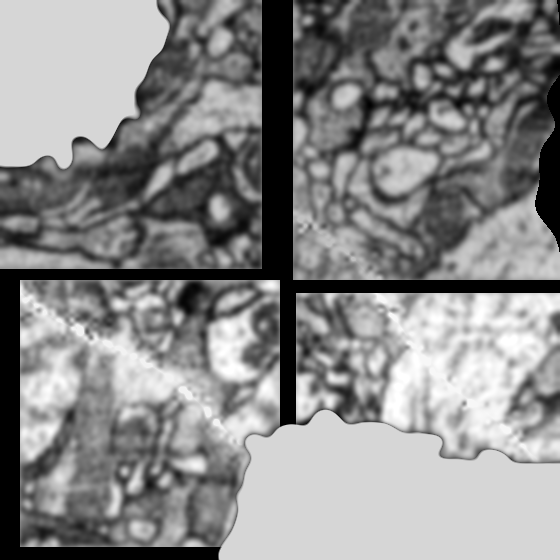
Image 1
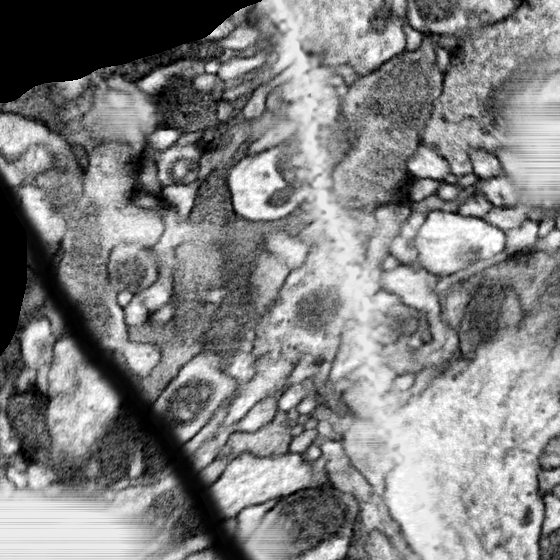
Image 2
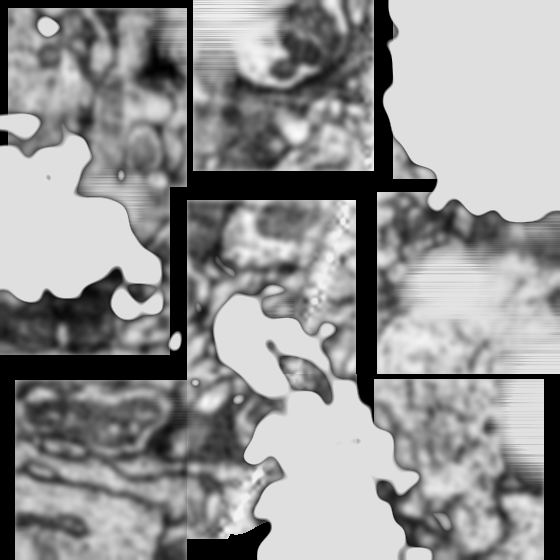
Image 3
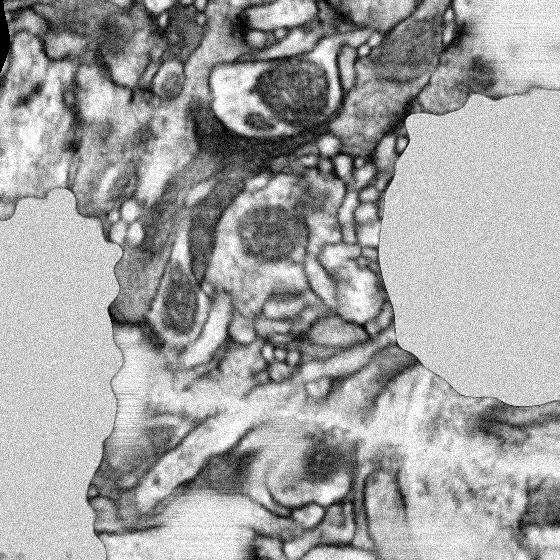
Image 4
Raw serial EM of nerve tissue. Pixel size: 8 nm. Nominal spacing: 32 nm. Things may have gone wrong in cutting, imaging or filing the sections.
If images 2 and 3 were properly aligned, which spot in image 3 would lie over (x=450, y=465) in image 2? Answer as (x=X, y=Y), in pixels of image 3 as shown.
(x=440, y=366)

